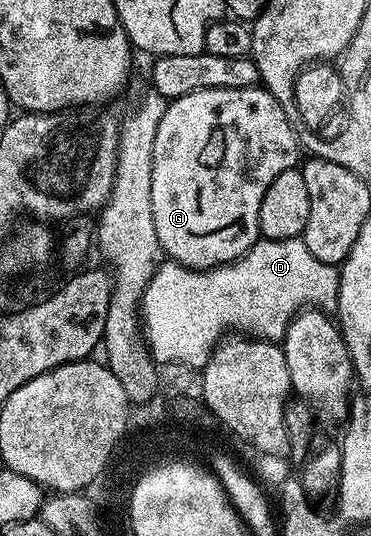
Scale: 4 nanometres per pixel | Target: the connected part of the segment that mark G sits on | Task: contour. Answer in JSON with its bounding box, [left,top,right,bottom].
[151,88,300,270]

